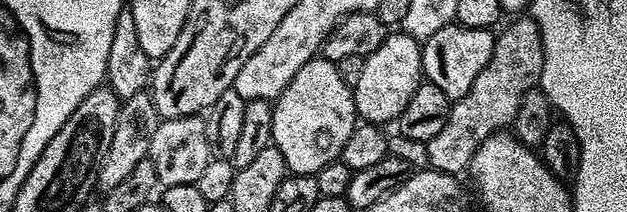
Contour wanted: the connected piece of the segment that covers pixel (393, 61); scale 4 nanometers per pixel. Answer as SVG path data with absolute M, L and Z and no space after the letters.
M403 31L389 32L384 45L378 47L369 57L364 58L362 75L354 86L356 112L365 122L383 126L384 121L395 122L402 115L402 107L410 103L410 95L420 85L424 58L421 42L415 41Z

